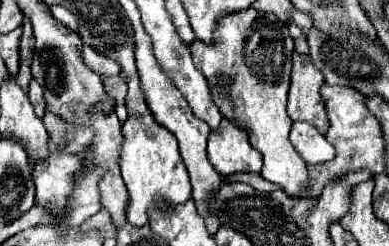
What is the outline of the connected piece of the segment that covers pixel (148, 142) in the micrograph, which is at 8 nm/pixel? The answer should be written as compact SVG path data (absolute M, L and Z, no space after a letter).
M126 61L126 65L120 67L120 75L128 83L128 95L126 95L128 119L122 125L124 141L122 141L122 147L120 147L118 165L120 165L122 179L128 187L128 195L130 195L128 221L136 227L142 227L142 225L148 223L148 213L146 211L148 211L148 207L152 205L152 201L156 197L162 197L170 205L188 201L190 199L190 179L188 179L188 171L182 163L176 137L172 137L172 133L168 133L168 129L160 127L154 121L154 117L152 117L152 113L146 105L146 97L140 89L136 63Z

